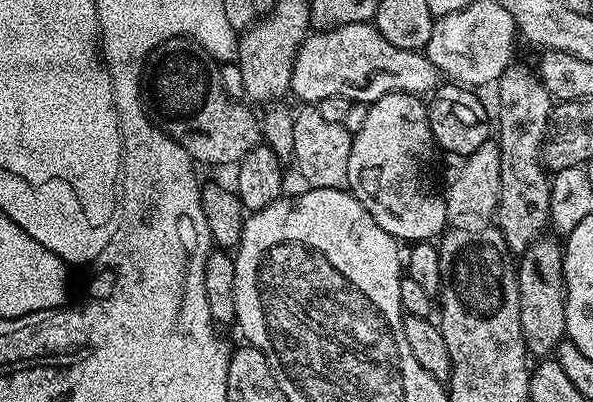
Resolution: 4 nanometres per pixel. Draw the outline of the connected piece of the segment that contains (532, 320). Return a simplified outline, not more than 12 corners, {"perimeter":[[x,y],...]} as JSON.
{"perimeter":[[536,239],[519,257],[519,325],[530,356],[566,338],[565,252]]}

